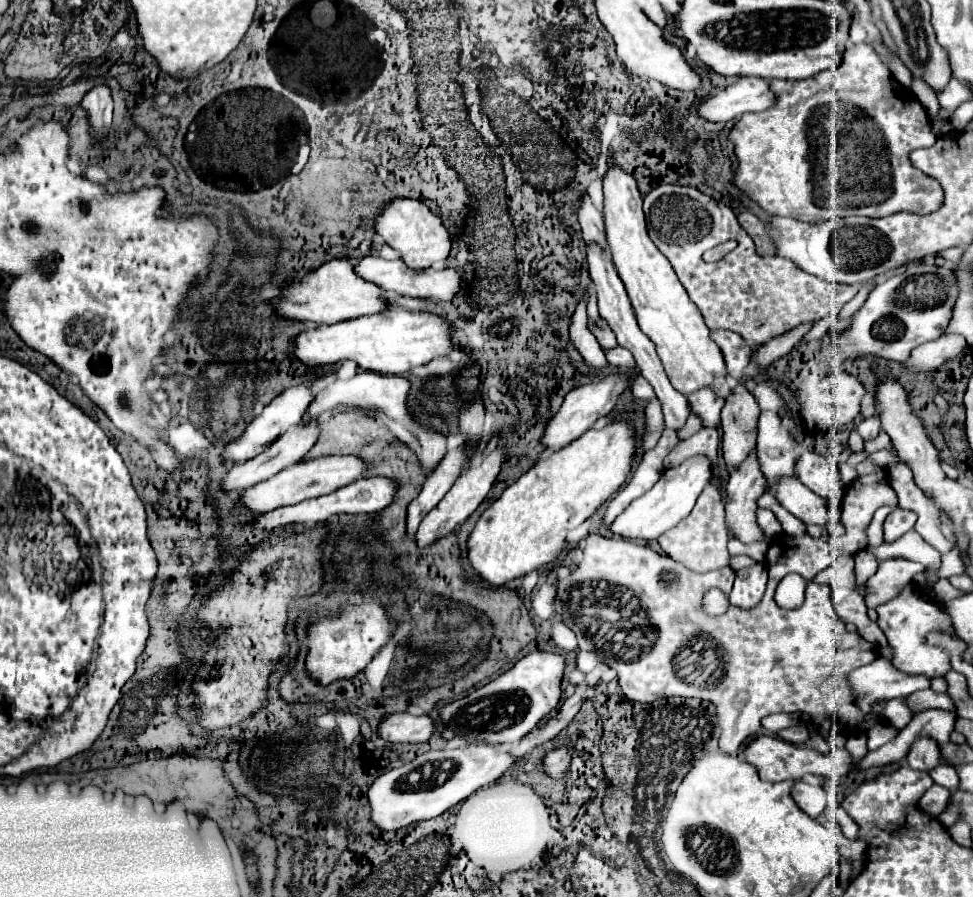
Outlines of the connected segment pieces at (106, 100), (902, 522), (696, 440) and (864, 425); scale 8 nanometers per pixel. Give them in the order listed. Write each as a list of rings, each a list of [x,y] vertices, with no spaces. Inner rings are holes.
[[[105,84],[93,86],[81,100],[81,106],[87,110],[87,118],[91,124],[91,134],[95,138],[105,138],[111,128],[111,114],[113,114],[113,98],[111,88]]]
[[[897,508],[893,514],[887,516],[885,520],[885,540],[887,542],[895,542],[897,538],[901,538],[905,532],[913,530],[917,522],[917,514],[911,510],[903,510]]]
[[[699,430],[697,434],[693,434],[687,440],[681,440],[673,452],[665,458],[665,468],[675,468],[679,466],[683,460],[697,456],[697,454],[705,454],[711,456],[713,464],[718,464],[718,448],[720,445],[719,430]]]
[[[875,416],[875,418],[864,418],[859,422],[856,429],[863,440],[875,440],[879,436],[881,426],[877,422],[879,422],[879,416]]]

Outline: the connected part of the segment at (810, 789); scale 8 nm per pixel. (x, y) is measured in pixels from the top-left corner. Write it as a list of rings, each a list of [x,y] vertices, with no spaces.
[[[799,782],[793,786],[793,800],[811,818],[819,818],[819,814],[825,810],[825,790],[821,786]]]

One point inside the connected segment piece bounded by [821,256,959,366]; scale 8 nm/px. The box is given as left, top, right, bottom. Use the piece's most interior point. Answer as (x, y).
(915, 306)

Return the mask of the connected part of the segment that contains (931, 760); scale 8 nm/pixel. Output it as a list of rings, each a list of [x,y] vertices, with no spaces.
[[[919,738],[919,740],[911,746],[911,752],[907,754],[905,760],[907,760],[907,764],[909,764],[913,770],[929,772],[929,770],[933,770],[935,766],[941,764],[941,752],[939,752],[939,746],[937,746],[933,740]]]

